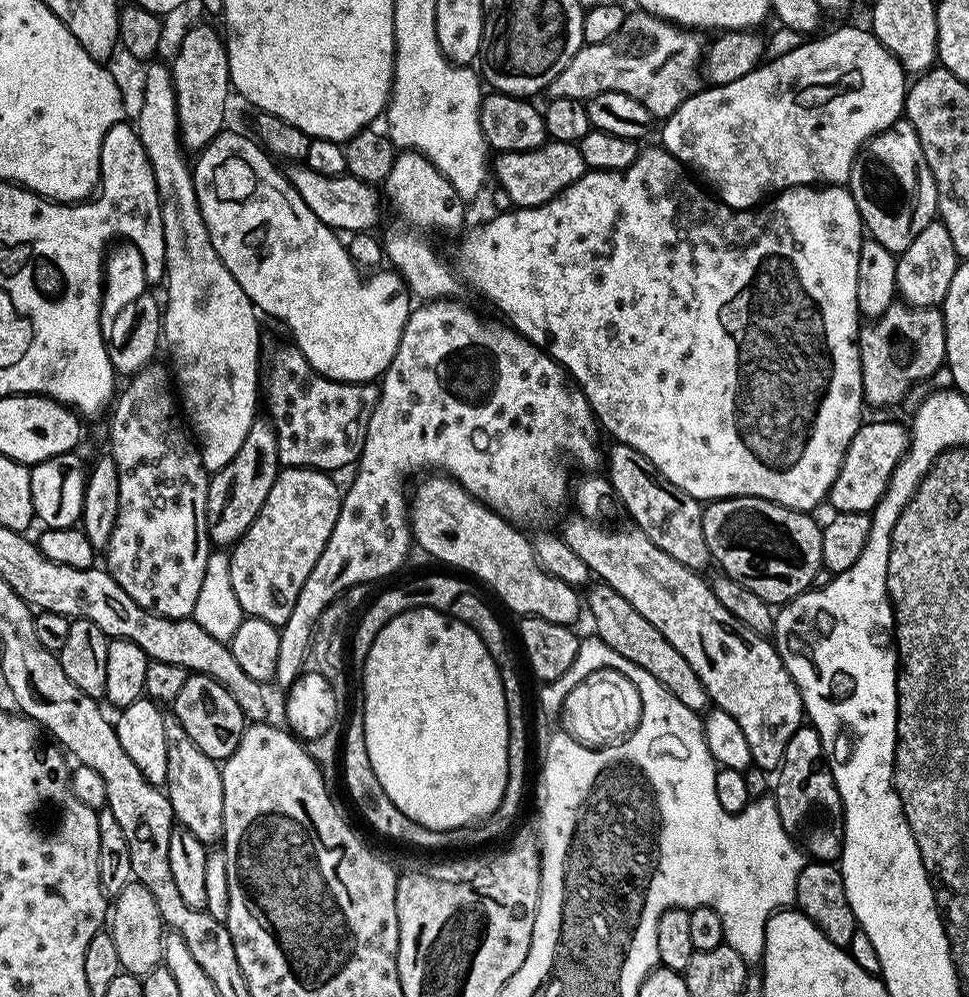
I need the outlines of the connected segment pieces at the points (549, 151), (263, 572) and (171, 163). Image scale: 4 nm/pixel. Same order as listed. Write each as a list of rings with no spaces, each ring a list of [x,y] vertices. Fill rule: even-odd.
[[[552,140],[534,150],[525,152],[501,152],[494,160],[494,180],[502,190],[510,194],[515,207],[537,208],[550,202],[562,190],[566,190],[578,178],[584,176],[586,169],[582,154],[576,144]]]
[[[284,468],[274,486],[270,486],[270,494],[266,494],[258,518],[254,518],[242,539],[236,541],[228,557],[230,582],[245,617],[253,616],[277,626],[283,626],[286,618],[290,618],[290,610],[294,610],[294,602],[298,602],[298,590],[302,590],[302,582],[310,578],[310,570],[314,570],[322,550],[326,550],[326,542],[338,522],[342,488],[332,480],[335,479],[319,468]]]
[[[149,63],[145,67],[149,68],[144,72],[144,97],[140,100],[140,113],[137,114],[136,120],[134,119],[134,127],[138,138],[142,142],[142,146],[146,150],[146,154],[150,158],[150,166],[154,170],[154,186],[158,190],[158,198],[160,199],[160,217],[162,218],[162,234],[164,235],[164,271],[166,273],[166,285],[168,284],[168,301],[165,299],[162,304],[162,340],[166,348],[168,344],[168,352],[172,355],[170,368],[174,373],[175,387],[178,389],[179,407],[182,409],[183,415],[190,425],[190,432],[199,447],[204,468],[211,474],[222,470],[222,466],[226,466],[226,462],[230,462],[230,458],[234,458],[234,454],[238,454],[238,450],[242,447],[242,441],[246,439],[246,433],[250,431],[253,420],[257,419],[258,416],[258,412],[256,412],[256,392],[258,396],[258,389],[262,384],[262,352],[260,356],[261,317],[258,315],[256,305],[252,303],[250,297],[242,290],[242,286],[238,286],[238,282],[234,282],[234,274],[230,274],[230,270],[226,270],[222,258],[218,258],[218,250],[214,250],[212,239],[208,233],[208,227],[202,218],[202,210],[198,202],[196,187],[192,181],[190,160],[187,160],[189,157],[186,155],[185,149],[180,143],[178,106],[176,105],[176,95],[174,94],[174,86],[172,85],[172,70],[167,63],[156,63]]]

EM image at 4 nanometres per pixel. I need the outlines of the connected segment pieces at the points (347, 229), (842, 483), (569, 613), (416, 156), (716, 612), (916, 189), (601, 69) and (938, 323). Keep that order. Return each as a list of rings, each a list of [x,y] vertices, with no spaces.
[[[303,162],[289,163],[286,175],[290,186],[294,186],[294,190],[298,190],[298,198],[302,198],[302,202],[306,202],[306,206],[310,206],[310,210],[314,210],[314,218],[318,218],[323,224],[334,230],[339,230],[344,234],[366,232],[375,229],[375,224],[380,220],[382,200],[377,189],[371,184],[347,174],[343,176],[314,174],[314,170],[310,170],[308,165]]]
[[[876,420],[873,424],[861,423],[844,455],[838,478],[828,492],[827,503],[833,504],[836,512],[871,513],[888,489],[890,478],[898,462],[908,451],[910,432],[907,427],[892,420]]]
[[[428,474],[423,477],[424,481],[416,488],[416,497],[411,497],[410,500],[410,523],[412,525],[412,538],[413,541],[421,548],[428,556],[433,556],[436,560],[441,560],[444,564],[449,564],[449,569],[459,570],[461,573],[473,572],[486,587],[492,588],[492,592],[509,608],[512,612],[517,612],[517,617],[523,618],[526,616],[537,616],[538,618],[546,618],[546,622],[558,622],[559,624],[567,624],[569,626],[575,625],[575,620],[579,618],[580,612],[582,616],[582,596],[575,587],[568,585],[562,580],[562,578],[554,577],[550,575],[543,566],[536,560],[536,549],[531,539],[527,540],[522,533],[519,532],[517,525],[513,521],[503,517],[498,512],[493,512],[487,504],[481,504],[480,501],[474,500],[470,493],[450,476],[443,474]]]
[[[411,150],[397,151],[394,166],[390,166],[390,174],[386,174],[384,179],[382,192],[386,197],[387,207],[389,204],[396,215],[396,221],[382,232],[387,263],[402,277],[409,293],[417,301],[427,302],[455,297],[456,291],[462,288],[461,277],[449,261],[448,265],[436,253],[436,248],[428,241],[428,236],[434,235],[435,232],[459,233],[465,227],[465,197],[460,196],[458,190],[454,190],[454,186],[450,186],[442,170],[438,170],[438,166],[430,162],[430,158]]]
[[[587,518],[575,519],[562,529],[566,546],[582,558],[593,577],[618,590],[618,594],[622,594],[622,598],[626,598],[626,602],[630,602],[630,606],[634,606],[634,610],[638,610],[638,614],[642,614],[642,618],[646,618],[646,622],[650,622],[654,630],[658,630],[658,634],[662,634],[662,638],[666,638],[666,642],[670,642],[670,646],[686,658],[686,662],[690,662],[690,670],[694,670],[702,686],[706,686],[709,701],[715,707],[726,710],[726,714],[738,722],[746,738],[746,746],[750,746],[753,765],[763,772],[775,773],[784,761],[790,738],[794,738],[806,716],[800,692],[776,652],[775,643],[769,637],[750,630],[726,610],[715,596],[711,583],[707,579],[704,581],[701,573],[682,566],[682,562],[674,562],[674,558],[670,558],[666,550],[658,550],[658,546],[654,546],[644,532],[631,527],[613,530],[608,526],[592,524]]]
[[[904,118],[891,124],[888,131],[880,132],[866,141],[852,164],[852,173],[846,187],[858,206],[867,235],[882,242],[882,246],[886,246],[886,250],[894,254],[906,251],[914,242],[914,238],[918,237],[918,234],[925,230],[927,224],[937,215],[934,174],[930,174],[930,166],[926,162],[926,154],[922,154],[922,142],[918,142],[918,134],[914,126]]]
[[[632,10],[627,13],[614,38],[606,38],[606,42],[597,44],[585,44],[570,58],[570,66],[554,78],[547,86],[547,95],[551,98],[574,98],[575,100],[587,101],[592,96],[603,92],[617,92],[618,94],[630,94],[654,118],[666,118],[682,106],[687,96],[693,96],[702,84],[702,44],[700,48],[701,33],[696,30],[681,28],[670,20],[664,20],[660,16],[654,16],[651,12]]]
[[[897,302],[877,317],[876,328],[863,325],[858,343],[864,404],[884,408],[896,404],[915,384],[932,380],[939,368],[945,367],[945,322],[941,309],[913,308]]]

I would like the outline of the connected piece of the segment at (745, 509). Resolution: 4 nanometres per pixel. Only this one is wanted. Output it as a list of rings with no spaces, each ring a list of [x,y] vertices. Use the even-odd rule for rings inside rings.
[[[731,496],[725,500],[714,500],[703,505],[704,517],[702,518],[702,530],[706,534],[706,546],[710,550],[713,561],[718,565],[720,563],[719,571],[723,575],[728,576],[732,580],[737,580],[747,590],[753,591],[758,598],[765,601],[771,606],[783,606],[789,600],[800,596],[803,592],[809,591],[814,582],[814,574],[818,573],[822,567],[822,528],[818,523],[816,525],[815,515],[807,512],[795,512],[793,508],[787,508],[781,504],[775,504],[769,500],[762,498],[754,498],[753,496]]]

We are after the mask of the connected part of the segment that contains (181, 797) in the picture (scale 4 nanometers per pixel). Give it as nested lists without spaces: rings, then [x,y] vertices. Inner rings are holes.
[[[174,714],[165,715],[166,726],[166,795],[175,823],[190,830],[198,842],[216,846],[224,838],[224,807],[222,806],[222,778],[220,764],[211,760],[198,746],[194,746],[190,734]]]

